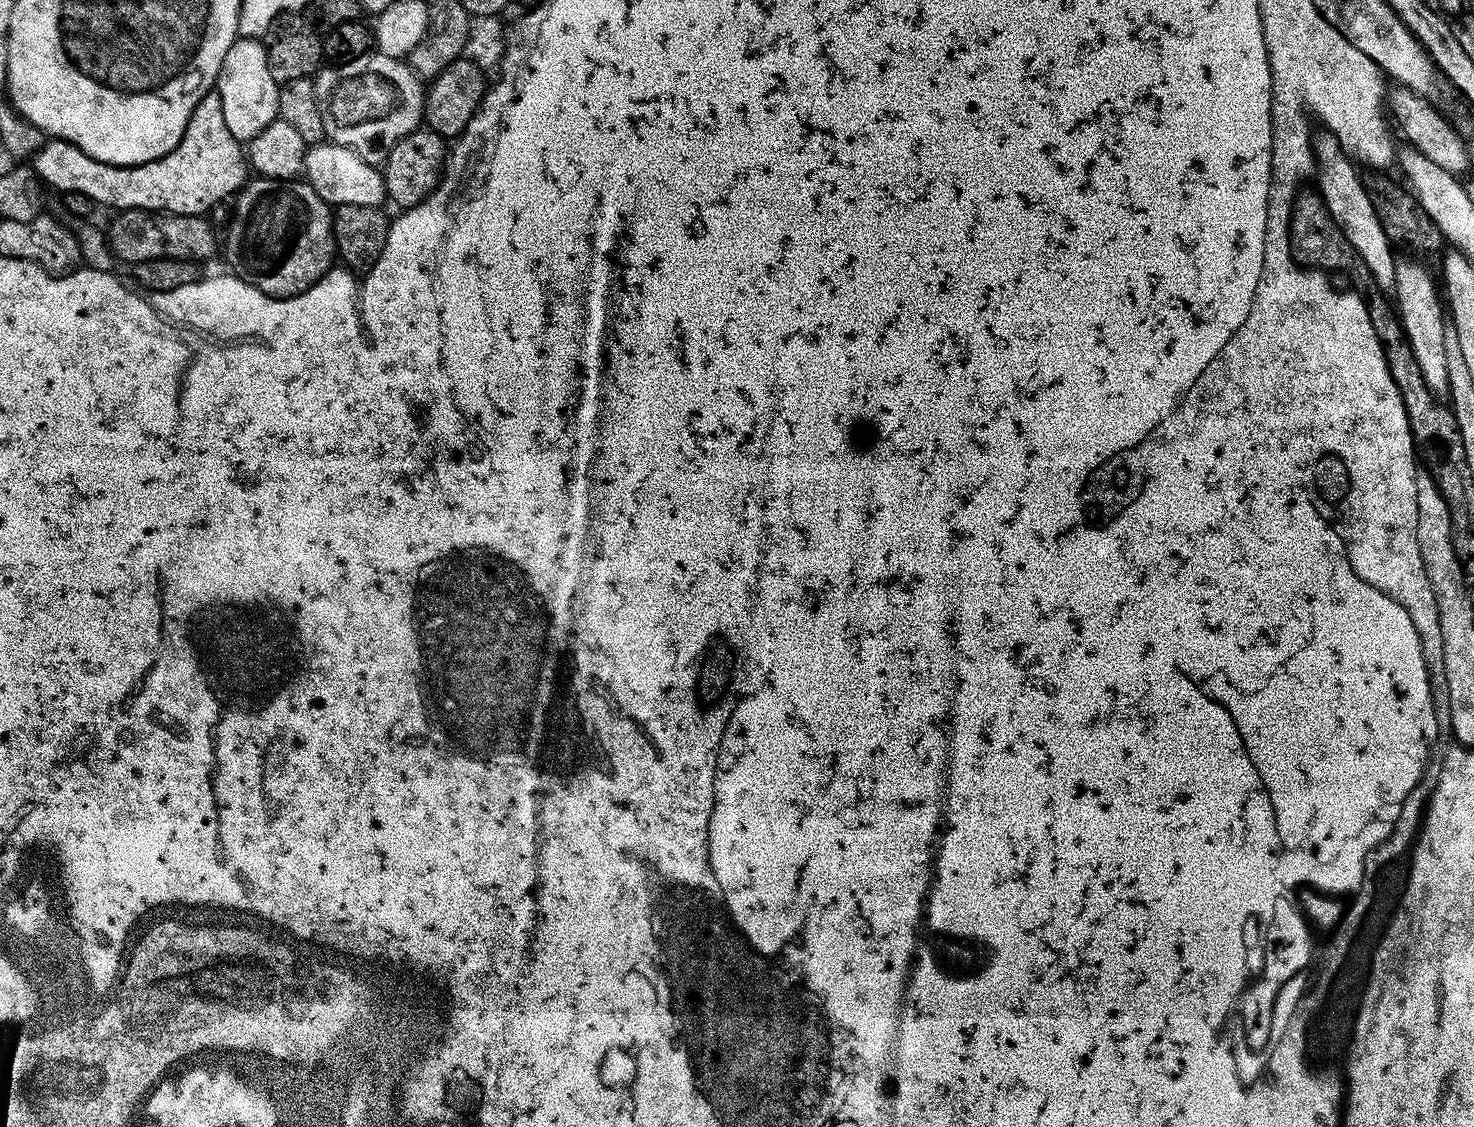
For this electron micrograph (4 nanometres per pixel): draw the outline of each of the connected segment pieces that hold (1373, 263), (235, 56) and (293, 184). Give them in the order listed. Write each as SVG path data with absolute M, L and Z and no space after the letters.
M1331 134L1323 135L1317 135L1314 140L1318 177L1320 176L1320 185L1318 185L1320 197L1330 210L1334 222L1338 222L1342 234L1346 234L1346 242L1350 242L1350 246L1358 250L1358 258L1366 262L1366 270L1370 270L1374 282L1382 290L1395 289L1398 260L1397 257L1392 257L1394 245L1389 240L1386 230L1382 230L1382 222L1374 210L1372 199L1368 197L1368 191L1364 189L1361 173L1356 173L1357 165L1344 151L1338 138Z
M237 38L230 50L226 50L214 89L222 98L222 115L226 117L226 126L230 126L230 134L234 134L236 140L253 140L270 126L272 120L277 119L280 89L274 74L270 74L267 47L256 38Z
M252 178L236 193L234 203L236 203L236 217L233 218L232 225L228 228L228 252L232 255L233 262L236 263L236 268L234 268L235 275L239 276L240 279L246 280L249 284L253 284L258 290L262 290L262 294L283 298L286 296L297 296L306 290L310 290L310 286L314 286L321 278L333 271L334 264L332 264L332 259L335 261L338 256L336 239L334 238L334 230L332 229L334 212L329 204L318 196L309 183L300 178L294 180Z

